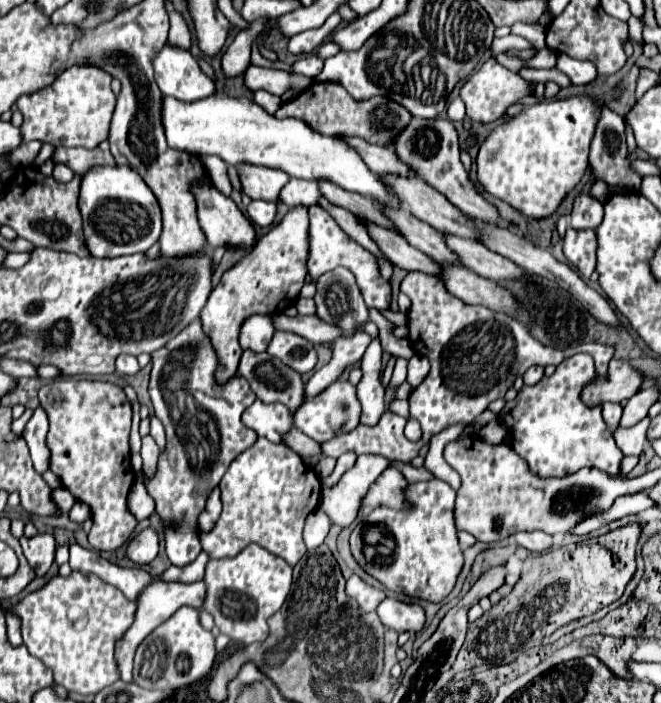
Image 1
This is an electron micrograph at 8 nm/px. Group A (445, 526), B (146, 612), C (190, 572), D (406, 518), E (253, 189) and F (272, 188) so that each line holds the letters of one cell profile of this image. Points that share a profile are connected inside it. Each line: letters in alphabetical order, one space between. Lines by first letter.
A D
B
C
E F

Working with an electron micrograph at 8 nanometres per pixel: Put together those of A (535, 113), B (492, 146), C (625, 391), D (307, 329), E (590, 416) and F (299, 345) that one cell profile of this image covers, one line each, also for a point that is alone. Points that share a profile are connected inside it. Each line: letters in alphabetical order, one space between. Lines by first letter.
A B
C
D
E
F

